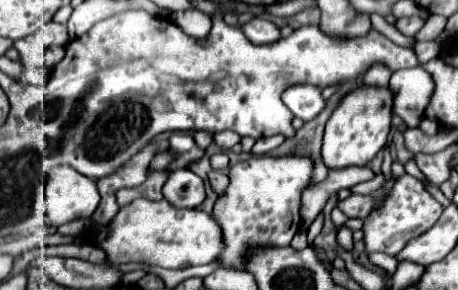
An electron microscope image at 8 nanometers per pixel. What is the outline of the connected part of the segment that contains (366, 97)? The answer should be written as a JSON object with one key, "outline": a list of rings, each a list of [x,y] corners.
{"outline":[[[359,86],[341,98],[325,124],[321,160],[327,168],[365,166],[387,142],[393,116],[393,90],[379,86]]]}

